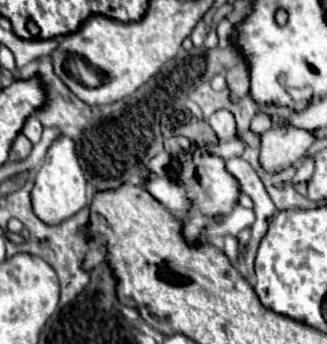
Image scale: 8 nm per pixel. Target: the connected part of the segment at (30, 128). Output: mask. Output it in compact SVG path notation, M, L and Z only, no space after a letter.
M28 116L26 118L26 124L22 128L22 134L32 142L32 144L38 144L40 142L40 136L42 136L42 124L36 116Z

